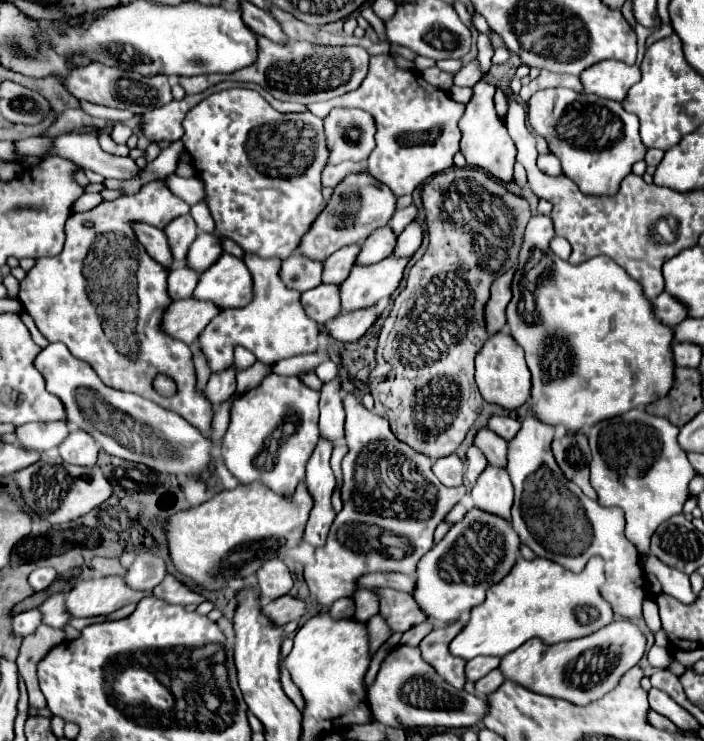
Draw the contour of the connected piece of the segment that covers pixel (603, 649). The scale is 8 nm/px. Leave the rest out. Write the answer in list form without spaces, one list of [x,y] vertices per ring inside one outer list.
[[[614,620],[598,632],[548,646],[540,638],[524,642],[500,662],[504,676],[536,694],[560,698],[576,706],[586,706],[614,690],[620,678],[634,668],[646,652],[646,636],[630,620]]]

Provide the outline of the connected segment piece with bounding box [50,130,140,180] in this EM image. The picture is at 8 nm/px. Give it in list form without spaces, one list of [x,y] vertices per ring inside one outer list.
[[[80,132],[80,134],[66,134],[54,138],[54,146],[50,154],[58,154],[62,158],[72,160],[82,170],[92,170],[102,174],[104,178],[114,180],[128,180],[140,174],[140,168],[132,158],[120,158],[106,154],[98,144],[98,132]]]

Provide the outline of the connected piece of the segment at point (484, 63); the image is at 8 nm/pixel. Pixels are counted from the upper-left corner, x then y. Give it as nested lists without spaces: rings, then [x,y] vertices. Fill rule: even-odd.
[[[480,34],[478,36],[478,60],[480,60],[480,66],[482,66],[482,72],[486,74],[488,68],[490,68],[490,62],[492,62],[492,54],[494,54],[494,48],[492,48],[492,42],[486,34]]]

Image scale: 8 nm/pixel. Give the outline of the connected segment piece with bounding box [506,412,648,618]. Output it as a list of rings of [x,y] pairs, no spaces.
[[[532,412],[522,422],[520,432],[512,442],[508,442],[508,474],[516,492],[514,508],[512,508],[512,526],[520,540],[532,548],[532,552],[540,558],[548,558],[560,562],[564,568],[572,572],[580,572],[592,554],[600,554],[604,560],[612,560],[612,574],[606,574],[606,582],[602,586],[602,596],[612,604],[612,610],[624,618],[642,616],[642,600],[648,594],[644,570],[640,566],[638,550],[624,536],[624,514],[620,508],[602,508],[598,502],[584,496],[584,492],[564,478],[562,470],[556,466],[550,444],[554,436],[554,426],[540,422]]]

